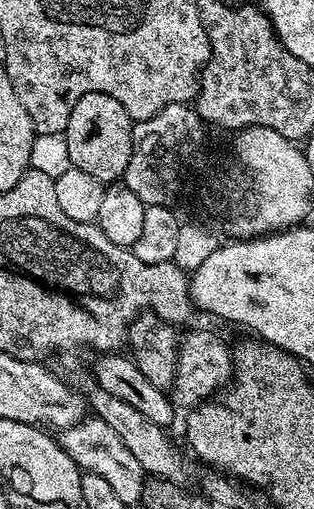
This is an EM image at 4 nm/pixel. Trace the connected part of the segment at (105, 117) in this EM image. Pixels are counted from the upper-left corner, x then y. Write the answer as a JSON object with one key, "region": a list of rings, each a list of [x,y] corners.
{"region":[[[87,93],[79,97],[69,114],[67,129],[63,133],[72,166],[91,173],[107,185],[120,180],[127,169],[127,161],[131,161],[134,126],[134,120],[129,118],[127,109],[115,97],[107,93]]]}

